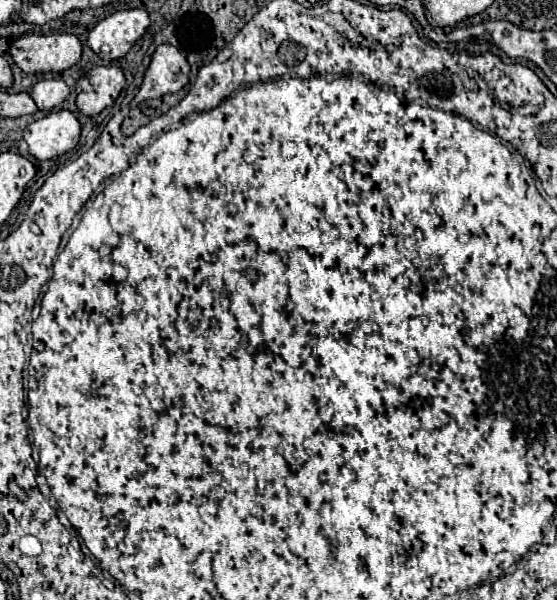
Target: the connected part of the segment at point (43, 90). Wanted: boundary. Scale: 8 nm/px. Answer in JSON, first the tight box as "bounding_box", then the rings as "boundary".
{"bounding_box":[31,78,69,112],"boundary":[[[43,78],[39,80],[33,90],[31,90],[31,98],[33,102],[37,104],[39,110],[43,112],[49,112],[53,110],[55,106],[59,106],[65,98],[69,96],[69,88],[63,80],[57,80],[57,78]]]}

